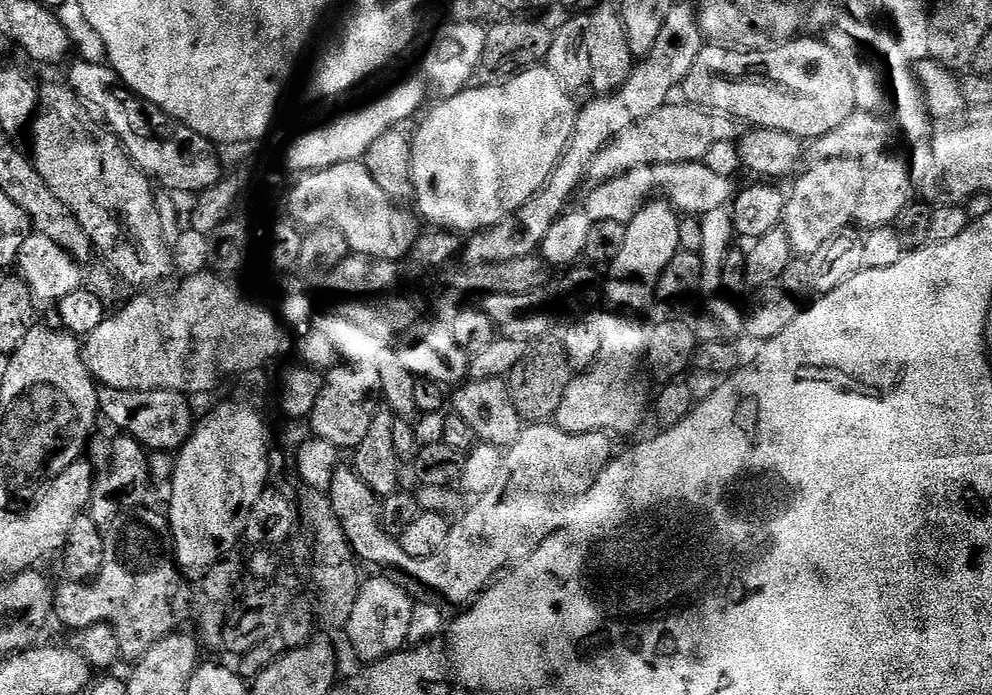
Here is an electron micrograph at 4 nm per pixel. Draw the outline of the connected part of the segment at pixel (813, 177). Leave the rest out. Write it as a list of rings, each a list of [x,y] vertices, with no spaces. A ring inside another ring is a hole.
[[[830,158],[829,160],[818,160],[811,165],[792,184],[792,193],[787,193],[784,201],[784,219],[782,227],[790,238],[790,246],[797,257],[807,258],[826,242],[826,238],[834,238],[834,234],[845,231],[855,221],[858,210],[858,197],[862,191],[864,181],[865,165],[858,160],[850,158]]]

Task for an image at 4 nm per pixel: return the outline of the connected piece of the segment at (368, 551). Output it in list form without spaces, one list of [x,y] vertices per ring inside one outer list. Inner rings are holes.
[[[555,422],[529,423],[516,441],[507,445],[502,470],[494,486],[490,486],[490,490],[486,490],[481,496],[475,497],[476,505],[457,524],[455,521],[449,527],[448,537],[442,550],[421,560],[406,554],[406,550],[402,550],[399,539],[384,529],[380,519],[384,509],[381,497],[377,496],[376,492],[362,480],[356,473],[355,467],[337,468],[334,482],[328,487],[326,495],[328,501],[334,506],[334,514],[338,514],[338,522],[350,542],[352,551],[365,565],[366,563],[385,564],[388,568],[401,568],[406,575],[413,576],[420,584],[425,584],[425,589],[443,597],[449,605],[464,603],[467,605],[473,598],[479,597],[493,578],[499,577],[509,566],[523,560],[545,536],[560,527],[562,517],[571,508],[573,502],[583,492],[590,490],[596,476],[612,459],[614,455],[612,440],[613,437],[606,432],[577,434],[560,428]]]

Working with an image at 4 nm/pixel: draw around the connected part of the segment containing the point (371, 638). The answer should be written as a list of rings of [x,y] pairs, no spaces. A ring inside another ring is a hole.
[[[376,576],[373,580],[365,579],[361,583],[354,610],[346,621],[346,628],[353,650],[364,662],[375,662],[384,656],[390,656],[409,643],[407,635],[417,601],[417,597],[412,597],[412,592],[406,585],[399,584],[388,576]]]

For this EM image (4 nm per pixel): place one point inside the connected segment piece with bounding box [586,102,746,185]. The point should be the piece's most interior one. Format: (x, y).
(681, 133)

